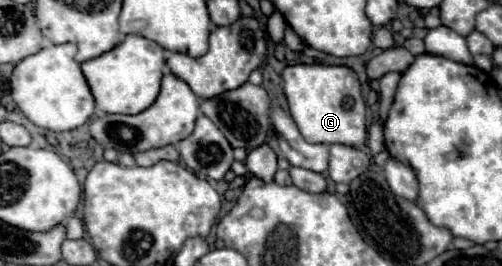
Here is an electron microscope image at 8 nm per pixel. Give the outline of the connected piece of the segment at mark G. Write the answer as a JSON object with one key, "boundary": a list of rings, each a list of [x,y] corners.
{"boundary":[[[295,64],[287,66],[281,74],[283,92],[287,96],[289,112],[307,142],[313,144],[351,144],[353,148],[365,146],[365,102],[361,96],[357,74],[345,66],[323,64]]]}

